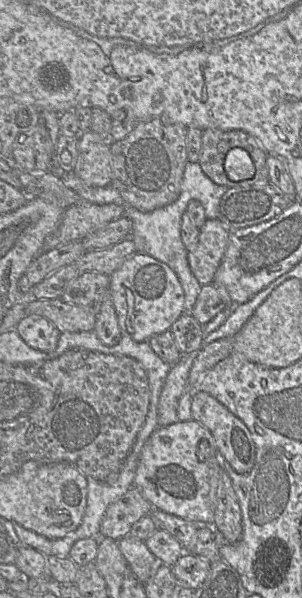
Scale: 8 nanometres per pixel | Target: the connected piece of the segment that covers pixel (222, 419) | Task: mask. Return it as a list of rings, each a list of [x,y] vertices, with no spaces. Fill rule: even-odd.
[[[193,392],[192,419],[205,426],[213,435],[219,454],[240,474],[251,471],[255,464],[256,448],[251,433],[244,422],[207,392]]]

